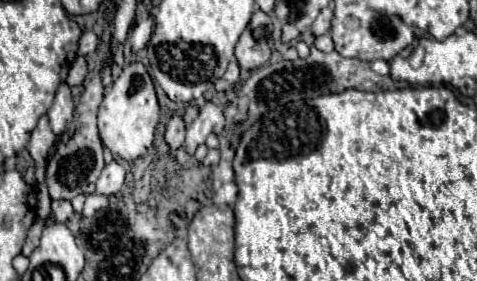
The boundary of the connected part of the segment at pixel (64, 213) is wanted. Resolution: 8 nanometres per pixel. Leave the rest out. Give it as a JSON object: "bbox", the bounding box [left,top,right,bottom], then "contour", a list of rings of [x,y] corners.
{"bbox":[52,200,74,222],"contour":[[[56,200],[52,202],[52,214],[56,216],[56,222],[66,222],[74,214],[74,210],[68,200]]]}

